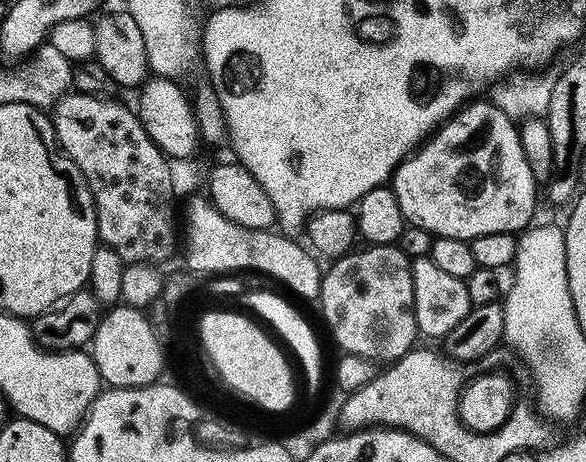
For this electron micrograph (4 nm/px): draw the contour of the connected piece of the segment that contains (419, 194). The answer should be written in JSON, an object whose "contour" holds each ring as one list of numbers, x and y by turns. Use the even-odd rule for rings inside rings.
{"contour":[[474,99,461,106,433,136,398,164,392,178,392,188,407,222,424,227,435,237,455,237,471,242,480,235,517,234,535,220,536,182,532,167,528,167,528,159,524,159,524,147,520,147,518,125,488,99]]}

